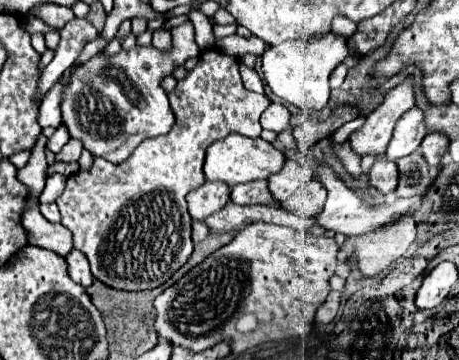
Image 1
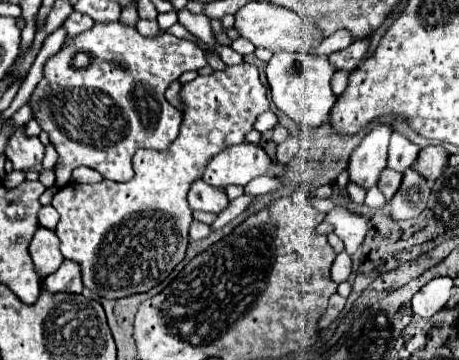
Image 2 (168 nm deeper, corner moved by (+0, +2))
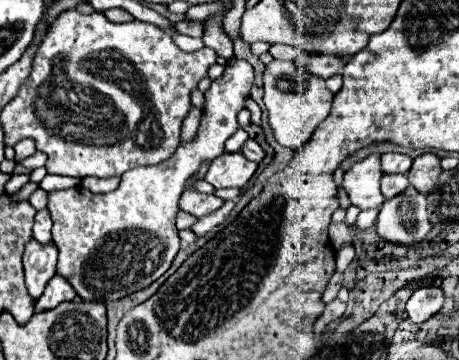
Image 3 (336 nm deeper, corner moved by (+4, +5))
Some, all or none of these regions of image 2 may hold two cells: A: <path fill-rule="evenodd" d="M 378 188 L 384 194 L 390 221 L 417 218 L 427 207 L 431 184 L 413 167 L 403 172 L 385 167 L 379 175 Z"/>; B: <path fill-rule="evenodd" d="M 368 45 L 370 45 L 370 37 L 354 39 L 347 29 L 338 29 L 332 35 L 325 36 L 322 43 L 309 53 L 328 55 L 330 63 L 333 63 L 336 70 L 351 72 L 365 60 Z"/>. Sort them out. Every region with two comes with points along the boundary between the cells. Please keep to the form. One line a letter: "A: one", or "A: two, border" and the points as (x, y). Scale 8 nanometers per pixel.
A: two, border (403, 172), (399, 186), (388, 203)
B: two, border (355, 40), (341, 48), (328, 55)

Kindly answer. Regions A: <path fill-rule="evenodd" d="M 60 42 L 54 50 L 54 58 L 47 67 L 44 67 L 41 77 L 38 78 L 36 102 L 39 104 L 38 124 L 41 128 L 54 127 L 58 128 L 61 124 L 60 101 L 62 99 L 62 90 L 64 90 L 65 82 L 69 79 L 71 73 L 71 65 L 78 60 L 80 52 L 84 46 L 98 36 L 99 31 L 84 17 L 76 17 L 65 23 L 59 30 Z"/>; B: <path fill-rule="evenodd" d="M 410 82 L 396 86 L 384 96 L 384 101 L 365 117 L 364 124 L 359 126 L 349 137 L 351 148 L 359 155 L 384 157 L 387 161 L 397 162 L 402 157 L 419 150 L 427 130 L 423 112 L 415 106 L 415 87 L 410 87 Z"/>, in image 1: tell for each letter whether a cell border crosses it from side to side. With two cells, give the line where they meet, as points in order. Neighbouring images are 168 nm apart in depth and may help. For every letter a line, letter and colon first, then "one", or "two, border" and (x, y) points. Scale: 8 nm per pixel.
A: two, border (70, 68), (61, 75), (41, 99), (40, 103)
B: two, border (415, 106), (412, 106), (395, 123), (384, 156)

